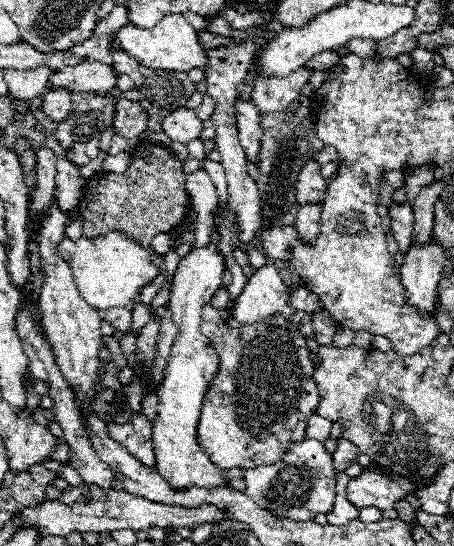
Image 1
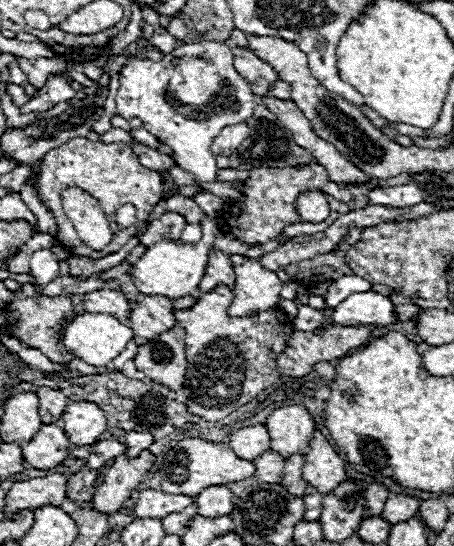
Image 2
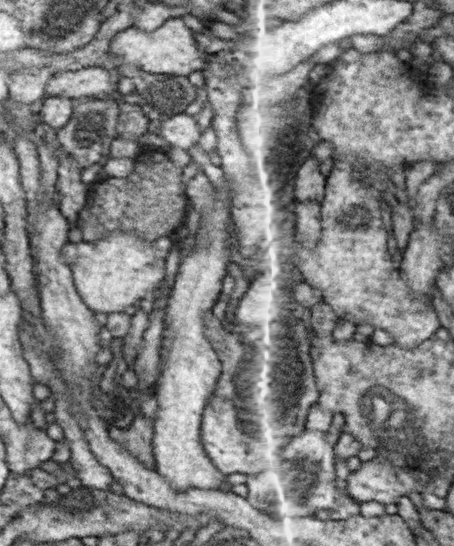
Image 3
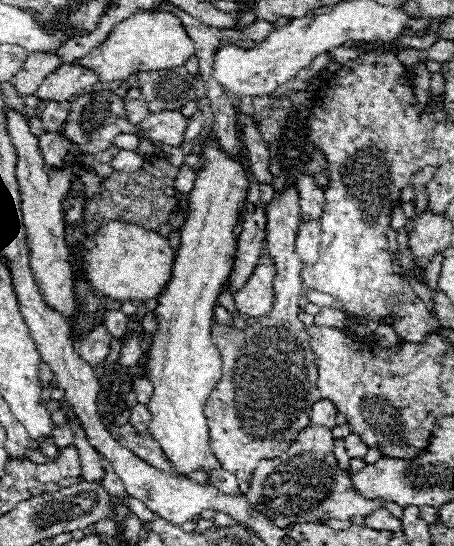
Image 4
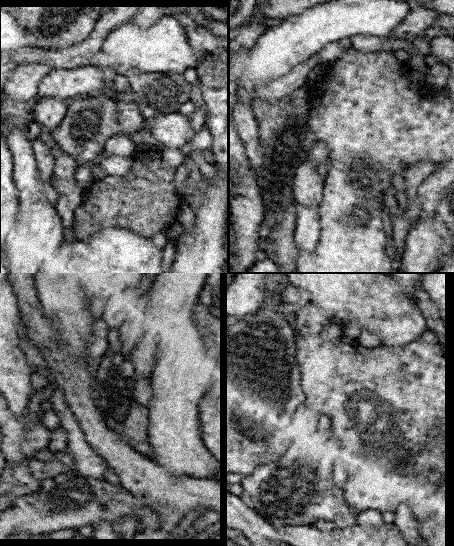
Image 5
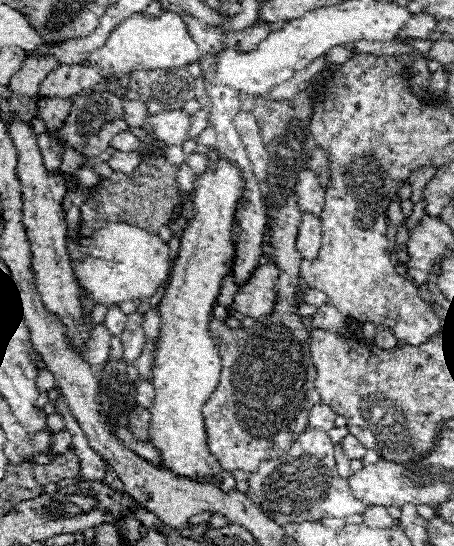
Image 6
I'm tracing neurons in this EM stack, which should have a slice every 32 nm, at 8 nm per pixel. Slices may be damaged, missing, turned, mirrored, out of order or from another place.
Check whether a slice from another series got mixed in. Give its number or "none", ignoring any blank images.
2

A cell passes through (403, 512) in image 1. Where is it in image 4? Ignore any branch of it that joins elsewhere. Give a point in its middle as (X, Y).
(416, 531)

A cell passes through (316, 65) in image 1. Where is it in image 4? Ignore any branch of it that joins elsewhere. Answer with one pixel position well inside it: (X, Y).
(341, 55)

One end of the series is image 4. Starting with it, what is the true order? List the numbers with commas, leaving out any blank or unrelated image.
4, 6, 5, 3, 1

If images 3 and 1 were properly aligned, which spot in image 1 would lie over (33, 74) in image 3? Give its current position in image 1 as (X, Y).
(32, 69)

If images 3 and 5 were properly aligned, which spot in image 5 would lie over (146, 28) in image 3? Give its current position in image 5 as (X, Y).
(140, 26)

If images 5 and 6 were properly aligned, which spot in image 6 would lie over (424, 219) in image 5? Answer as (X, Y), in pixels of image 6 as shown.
(426, 224)

